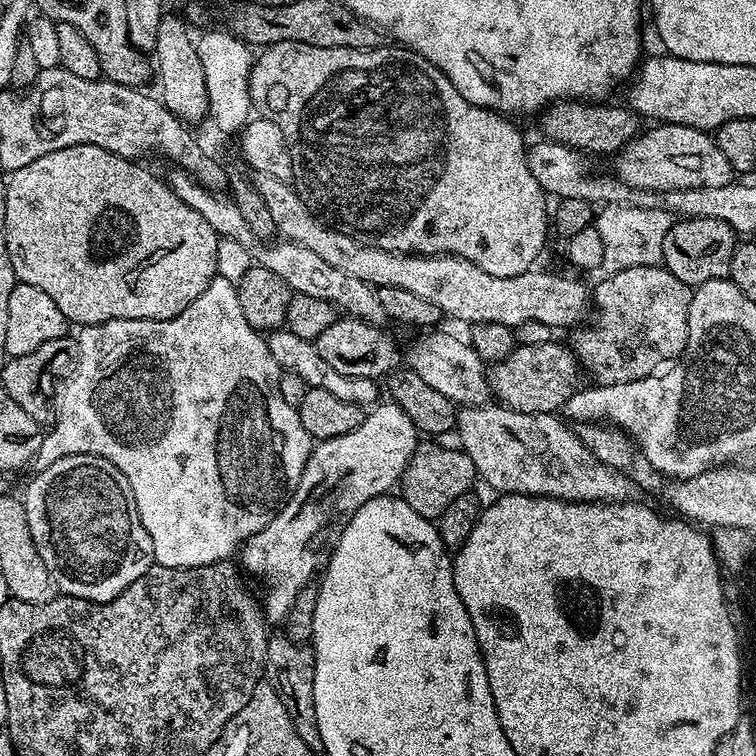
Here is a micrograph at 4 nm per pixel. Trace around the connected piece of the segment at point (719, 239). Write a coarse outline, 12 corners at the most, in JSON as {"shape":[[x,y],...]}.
{"shape":[[680,218],[662,264],[689,286],[728,276],[738,233],[718,218]]}

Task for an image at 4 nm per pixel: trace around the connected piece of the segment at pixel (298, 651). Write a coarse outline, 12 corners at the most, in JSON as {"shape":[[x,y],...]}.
{"shape":[[269,635],[263,679],[298,738],[323,753],[314,710],[316,654]]}

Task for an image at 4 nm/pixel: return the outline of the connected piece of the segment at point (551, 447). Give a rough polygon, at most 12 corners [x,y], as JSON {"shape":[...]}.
{"shape":[[461,407],[454,432],[493,493],[605,504],[632,477],[559,415]]}

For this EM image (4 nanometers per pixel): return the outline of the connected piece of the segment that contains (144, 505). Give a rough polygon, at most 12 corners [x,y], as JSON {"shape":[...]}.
{"shape":[[216,276],[78,332],[31,467],[130,482],[161,568],[227,561],[314,441]]}

